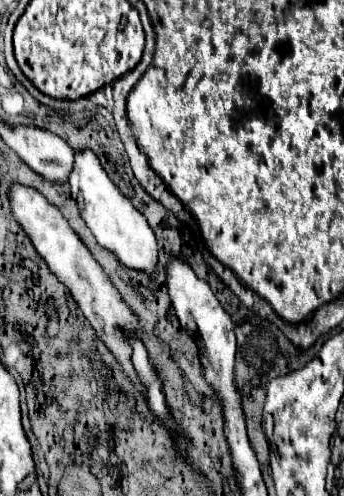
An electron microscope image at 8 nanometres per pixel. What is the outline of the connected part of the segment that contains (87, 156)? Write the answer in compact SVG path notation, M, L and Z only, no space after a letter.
M75 150L73 168L69 174L69 190L71 198L77 202L83 220L87 222L89 230L93 232L95 240L117 254L117 258L135 270L143 270L153 274L157 264L157 240L147 222L147 218L121 194L121 190L111 182L105 168L101 166L99 158L91 150Z

